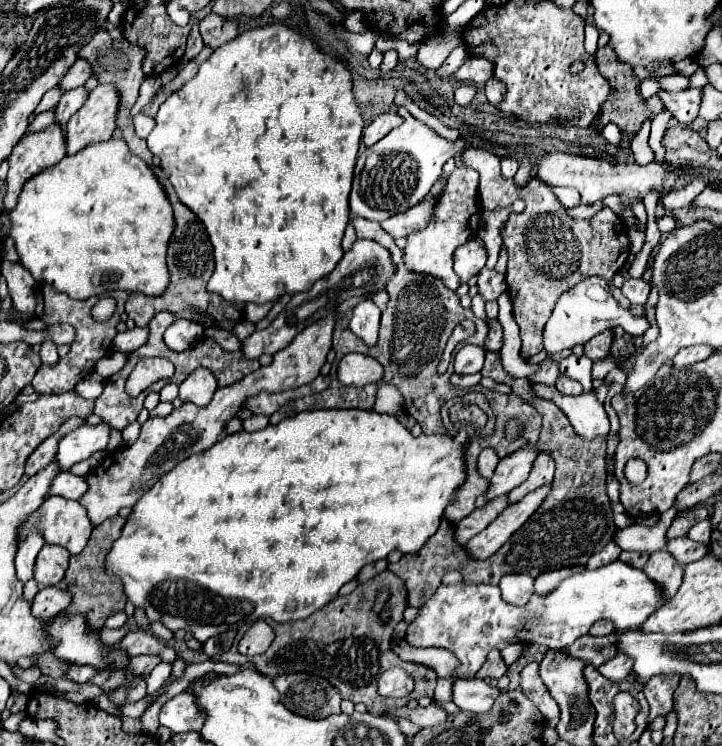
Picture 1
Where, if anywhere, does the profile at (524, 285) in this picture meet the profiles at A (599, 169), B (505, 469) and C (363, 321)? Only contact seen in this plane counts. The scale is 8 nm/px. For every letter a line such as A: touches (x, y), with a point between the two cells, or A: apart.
A: touches (543, 181)
B: apart
C: apart

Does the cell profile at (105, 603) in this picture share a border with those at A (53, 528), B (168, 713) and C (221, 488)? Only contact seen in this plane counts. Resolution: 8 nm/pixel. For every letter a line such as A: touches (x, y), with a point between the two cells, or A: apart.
A: touches (85, 544)
B: apart
C: touches (104, 563)

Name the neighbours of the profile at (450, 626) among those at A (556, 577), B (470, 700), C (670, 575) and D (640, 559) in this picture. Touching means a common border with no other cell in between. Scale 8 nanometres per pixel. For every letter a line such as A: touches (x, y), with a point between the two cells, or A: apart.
A: touches (559, 584)
B: touches (466, 678)
C: touches (655, 581)
D: touches (629, 563)

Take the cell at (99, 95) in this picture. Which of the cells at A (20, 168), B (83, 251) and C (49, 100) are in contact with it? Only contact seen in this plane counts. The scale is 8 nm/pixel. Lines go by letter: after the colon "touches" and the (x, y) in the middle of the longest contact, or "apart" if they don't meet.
A: touches (65, 140)
B: touches (89, 145)
C: apart

